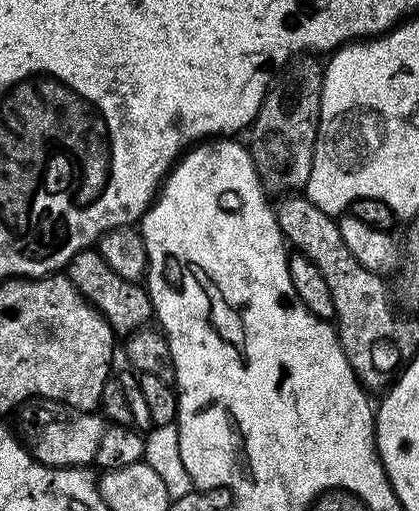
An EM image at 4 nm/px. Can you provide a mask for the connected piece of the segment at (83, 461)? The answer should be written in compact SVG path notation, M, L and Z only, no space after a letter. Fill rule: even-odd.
M28 402L19 409L20 436L28 452L48 468L84 468L91 465L98 454L98 442L106 427L103 415L95 411L68 414L65 420L52 420L51 407L40 402Z

